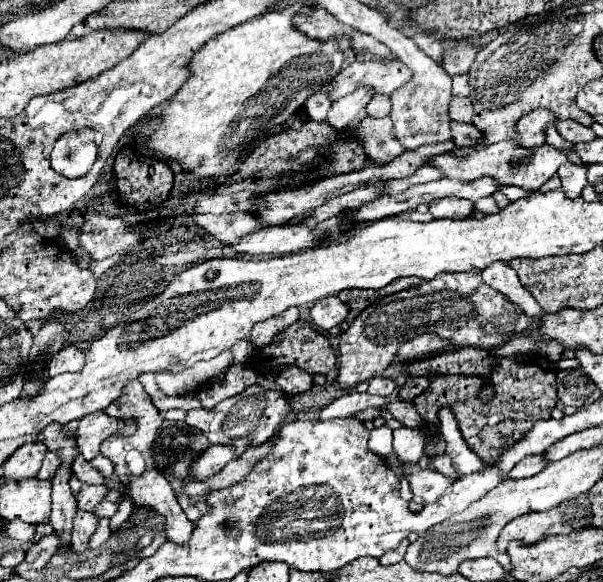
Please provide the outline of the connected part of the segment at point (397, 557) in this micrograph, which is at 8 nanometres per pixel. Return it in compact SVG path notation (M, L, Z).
M401 541L401 545L399 545L395 551L389 551L389 553L385 553L385 555L379 559L379 563L381 563L381 565L395 565L395 563L403 561L403 555L405 555L405 549L407 549L407 545L409 545L409 543Z

